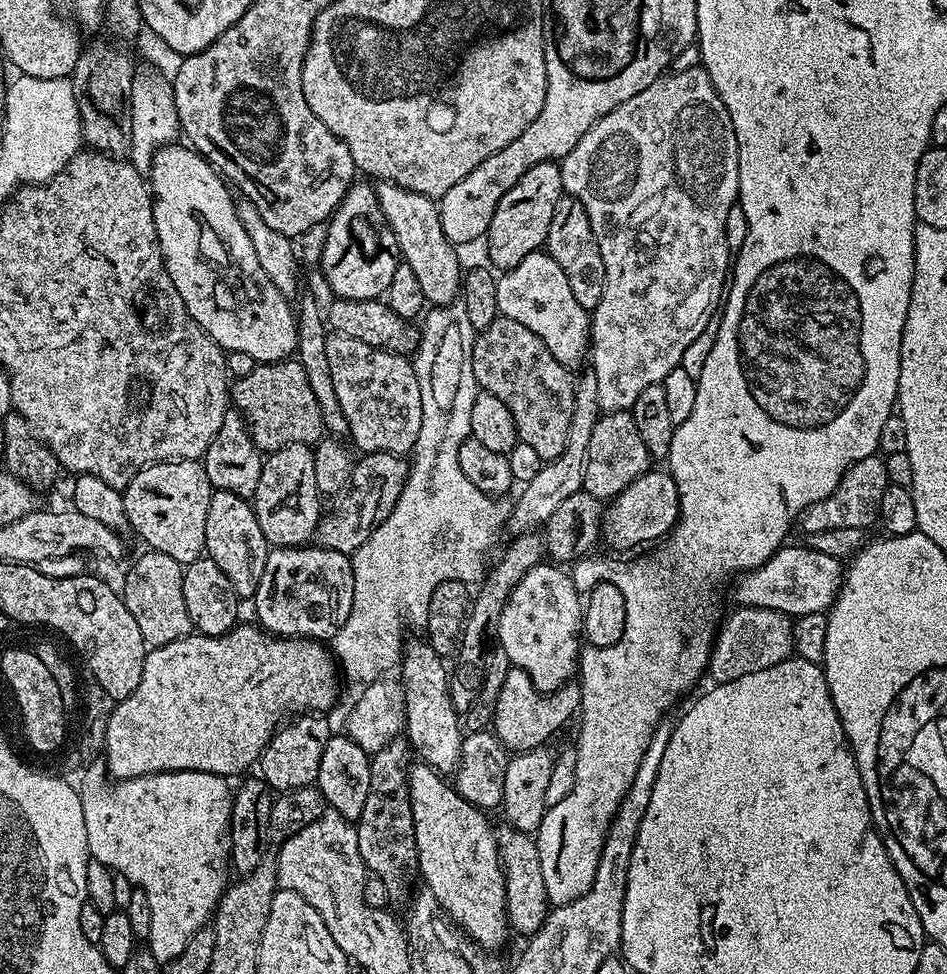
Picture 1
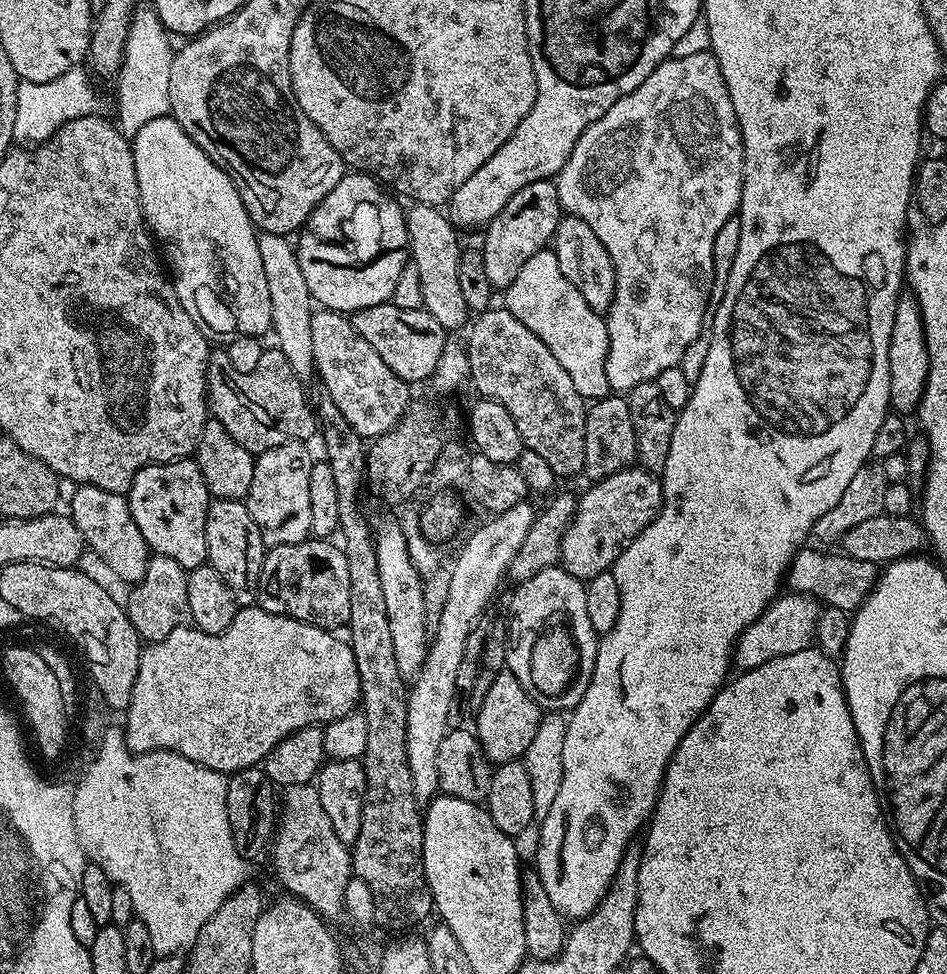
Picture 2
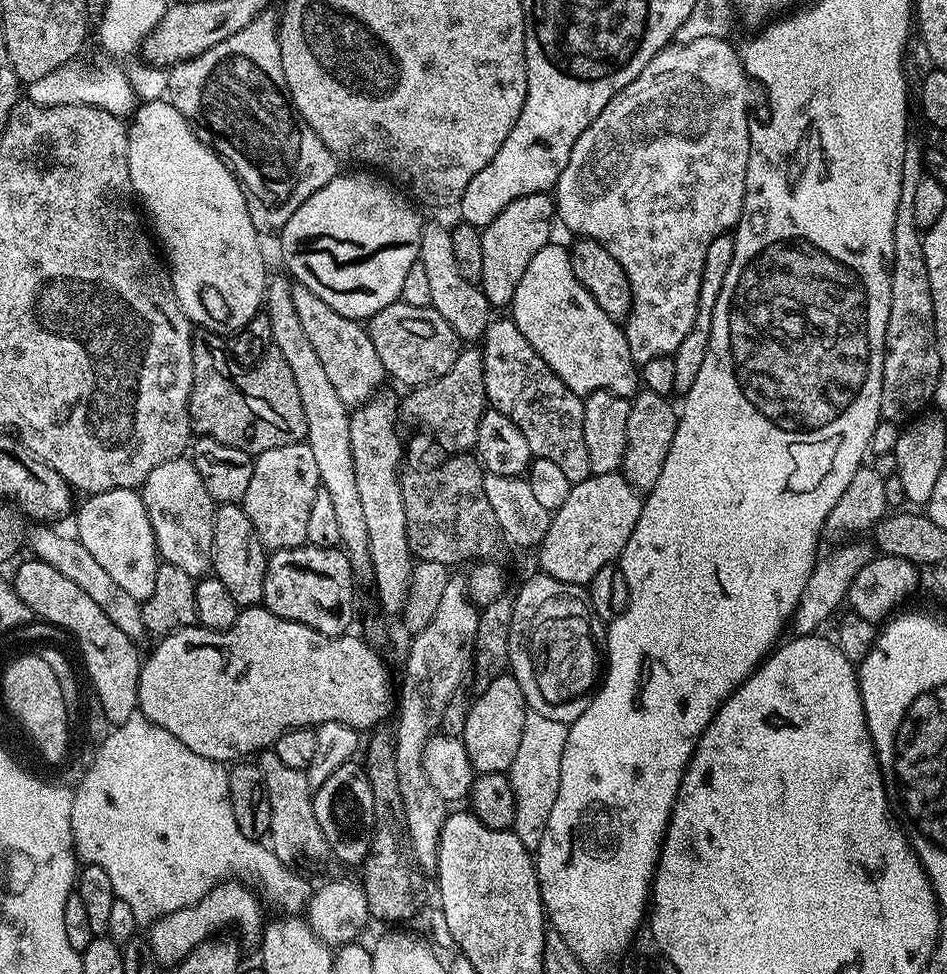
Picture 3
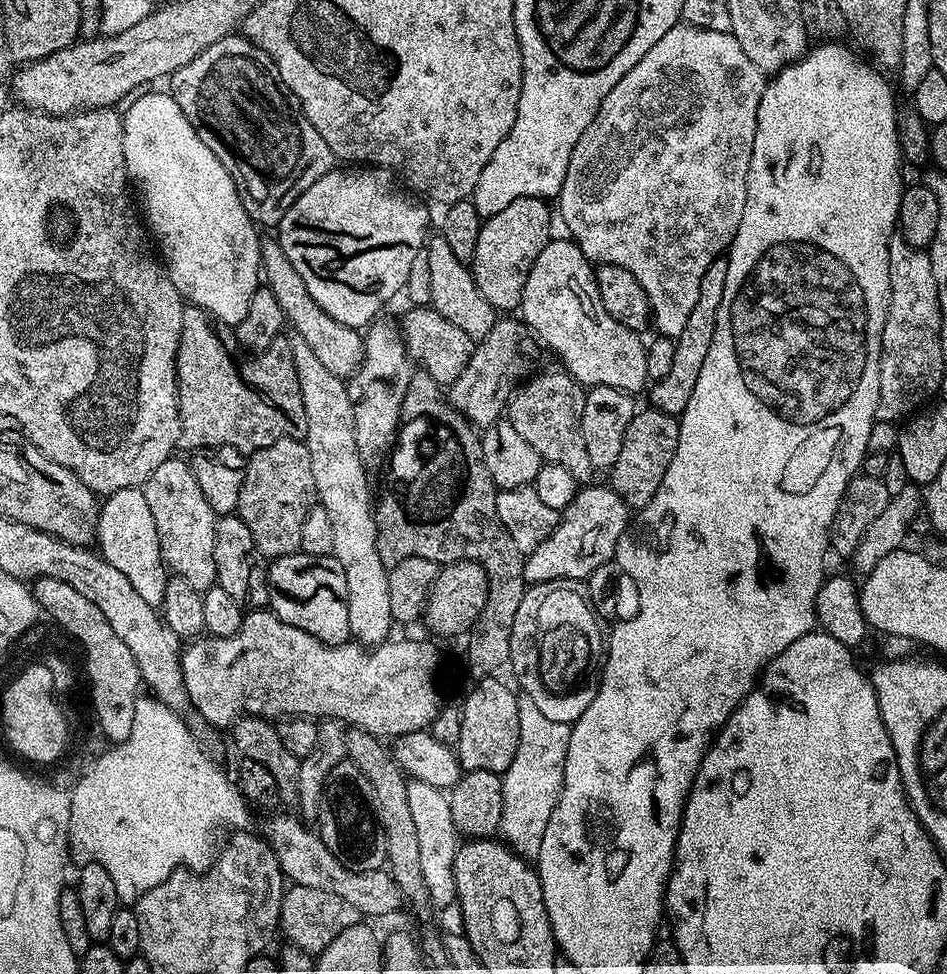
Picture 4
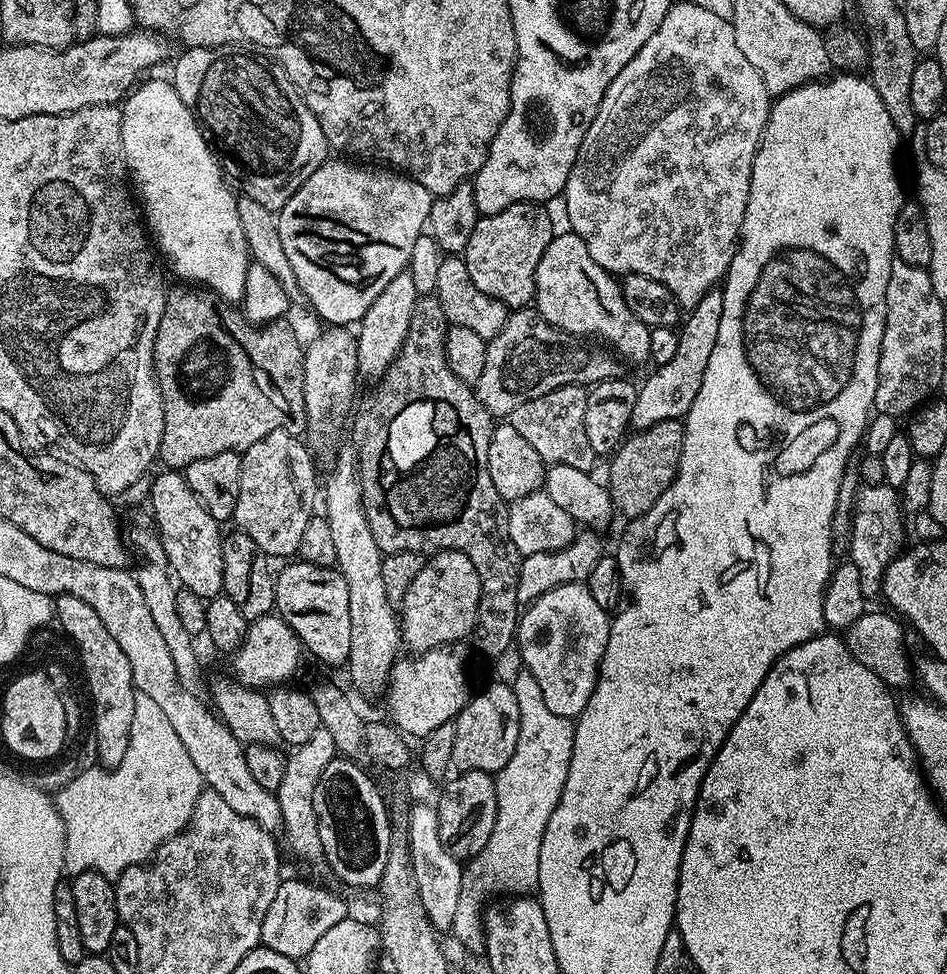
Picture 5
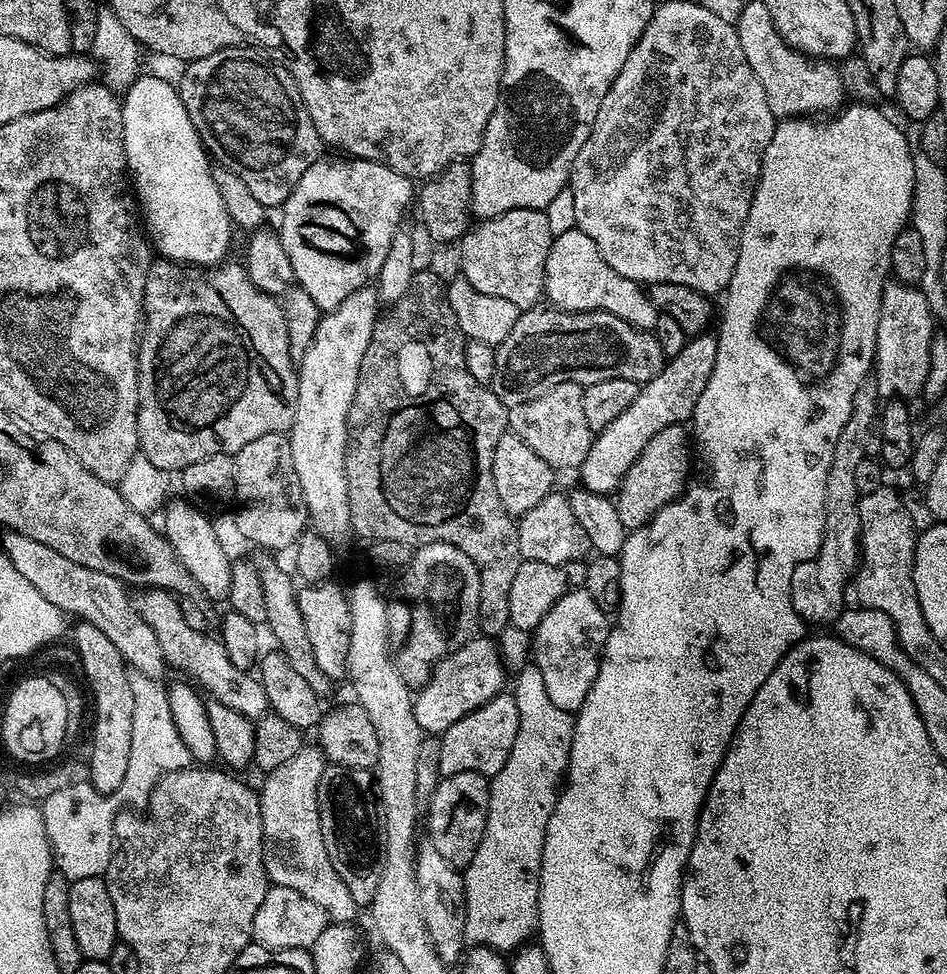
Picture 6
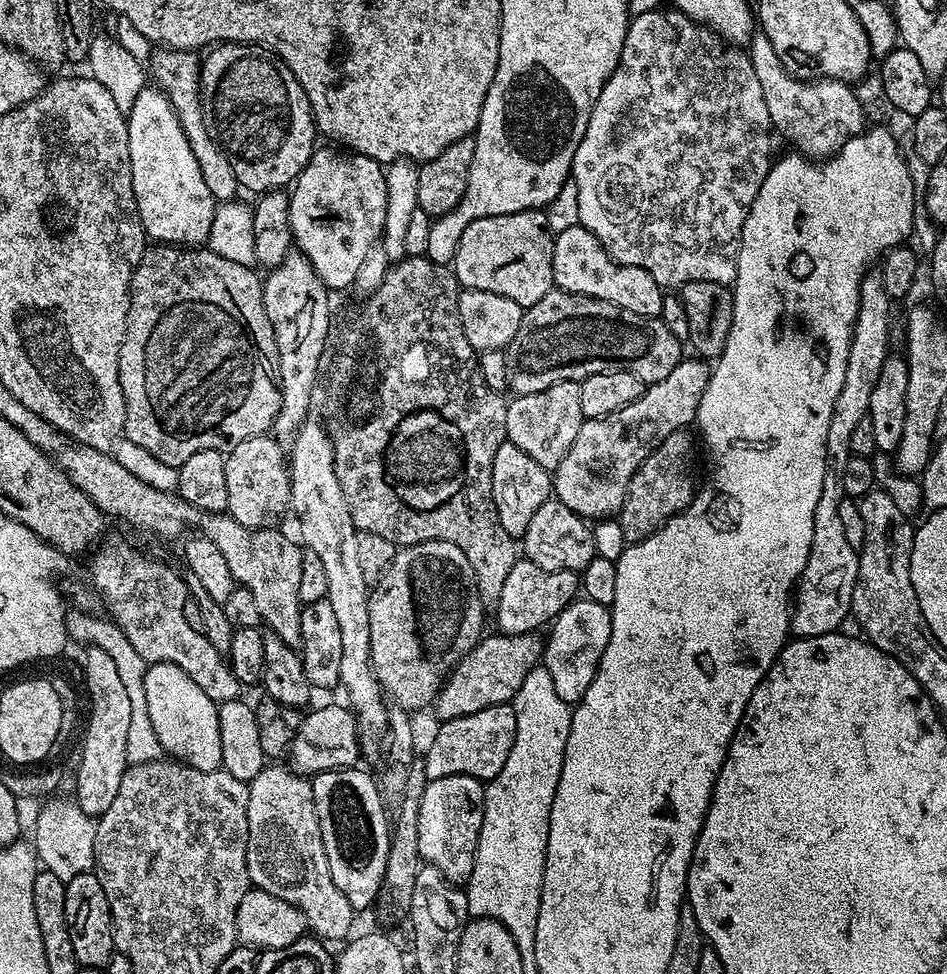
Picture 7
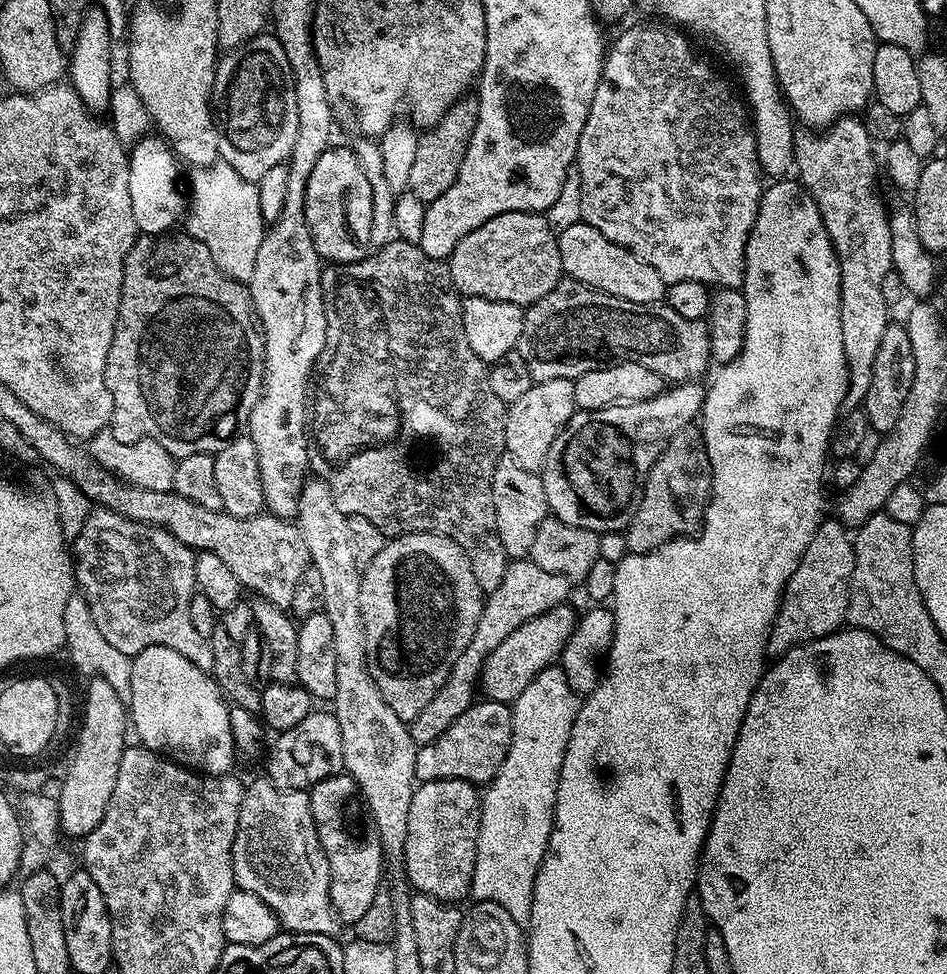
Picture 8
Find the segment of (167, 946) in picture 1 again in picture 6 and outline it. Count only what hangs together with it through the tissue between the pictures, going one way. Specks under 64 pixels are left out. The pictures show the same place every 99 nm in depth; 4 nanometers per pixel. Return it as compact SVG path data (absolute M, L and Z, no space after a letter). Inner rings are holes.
M129 671L128 677L130 690L134 690L136 730L135 736L130 738L130 766L122 792L110 800L100 801L85 787L69 788L52 796L45 808L48 833L53 842L52 862L55 871L61 872L69 882L103 873L114 856L115 822L121 810L145 807L152 785L165 772L177 772L193 763L190 750L186 750L186 742L182 742L178 728L174 726L165 687L141 672Z

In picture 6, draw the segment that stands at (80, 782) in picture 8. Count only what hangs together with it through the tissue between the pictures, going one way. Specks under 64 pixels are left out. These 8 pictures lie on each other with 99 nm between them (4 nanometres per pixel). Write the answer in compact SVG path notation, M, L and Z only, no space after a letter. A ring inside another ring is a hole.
M83 622L75 625L72 640L76 643L76 652L80 655L78 667L88 671L92 687L95 688L99 700L100 719L96 727L95 761L92 763L96 784L103 789L116 788L121 777L125 775L124 767L130 766L129 715L134 702L134 690L130 690L129 669L118 654L118 648L98 626L90 626Z

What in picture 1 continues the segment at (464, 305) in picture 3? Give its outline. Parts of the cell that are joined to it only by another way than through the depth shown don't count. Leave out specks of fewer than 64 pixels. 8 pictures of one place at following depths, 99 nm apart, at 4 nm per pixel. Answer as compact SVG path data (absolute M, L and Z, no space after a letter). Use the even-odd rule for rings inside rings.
M380 182L375 185L375 189L382 214L396 239L399 255L403 263L414 270L425 301L432 306L457 303L462 292L462 268L460 270L460 260L456 257L457 245L451 244L446 238L446 230L442 230L437 201L397 184Z

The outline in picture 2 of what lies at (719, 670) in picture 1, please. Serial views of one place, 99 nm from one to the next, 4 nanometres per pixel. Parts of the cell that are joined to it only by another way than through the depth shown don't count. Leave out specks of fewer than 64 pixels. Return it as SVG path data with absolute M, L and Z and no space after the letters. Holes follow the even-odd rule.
M795 590L781 594L769 604L757 620L750 622L746 630L736 639L734 664L737 669L757 668L774 658L786 658L786 654L798 654L798 650L813 643L822 604L815 595Z

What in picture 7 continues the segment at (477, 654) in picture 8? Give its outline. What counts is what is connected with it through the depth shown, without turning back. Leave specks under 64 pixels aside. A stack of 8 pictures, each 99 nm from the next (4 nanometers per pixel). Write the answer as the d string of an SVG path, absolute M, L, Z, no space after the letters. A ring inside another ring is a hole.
M523 558L517 559L514 570L510 570L494 611L496 624L505 636L521 636L527 632L535 633L536 628L543 629L551 625L557 614L566 605L577 599L581 591L581 577L570 570L542 570L542 566L534 566L534 562Z

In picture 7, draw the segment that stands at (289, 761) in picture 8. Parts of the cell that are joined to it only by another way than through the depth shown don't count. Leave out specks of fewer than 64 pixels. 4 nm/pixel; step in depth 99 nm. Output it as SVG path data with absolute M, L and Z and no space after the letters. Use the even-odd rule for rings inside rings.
M343 703L340 704L324 704L321 708L313 707L301 719L300 729L296 737L292 739L290 749L290 757L292 756L290 767L293 772L311 778L319 772L353 767L359 761L356 759L361 759L360 731L356 725L356 716L351 708Z

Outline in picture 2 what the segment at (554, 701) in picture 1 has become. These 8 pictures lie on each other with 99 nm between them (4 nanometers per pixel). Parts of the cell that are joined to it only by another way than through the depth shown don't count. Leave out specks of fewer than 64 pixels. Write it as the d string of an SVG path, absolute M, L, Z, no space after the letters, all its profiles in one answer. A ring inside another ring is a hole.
M507 670L493 675L492 681L483 689L482 694L484 701L480 704L474 731L480 739L486 758L491 760L493 765L520 760L538 731L542 710L536 705L534 698L526 694L522 682L518 682L518 678L514 678L514 674Z

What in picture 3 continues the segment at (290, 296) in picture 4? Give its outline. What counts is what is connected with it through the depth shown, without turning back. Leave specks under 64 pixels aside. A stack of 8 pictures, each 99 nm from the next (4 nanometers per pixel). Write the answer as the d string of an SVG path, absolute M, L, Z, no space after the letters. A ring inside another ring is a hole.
M293 283L292 293L294 310L302 321L302 330L306 330L306 338L310 338L310 346L314 346L338 398L342 398L349 409L359 408L381 391L380 383L386 380L378 350L374 350L374 342L370 342L367 327L361 321L338 314L338 310L330 310L330 306L326 306L326 302L322 302L322 298L318 298L318 294L306 286Z

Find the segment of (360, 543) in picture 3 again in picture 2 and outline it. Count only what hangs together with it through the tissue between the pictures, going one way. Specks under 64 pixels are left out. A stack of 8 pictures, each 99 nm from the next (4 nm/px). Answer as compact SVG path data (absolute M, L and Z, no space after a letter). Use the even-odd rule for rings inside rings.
M269 232L257 235L258 255L262 257L262 270L266 270L266 286L270 290L270 314L272 315L271 335L276 335L275 347L286 354L286 362L294 374L302 381L313 379L316 363L314 345L310 338L310 318L314 311L314 301L302 275L302 266L296 257L296 245L288 236Z

